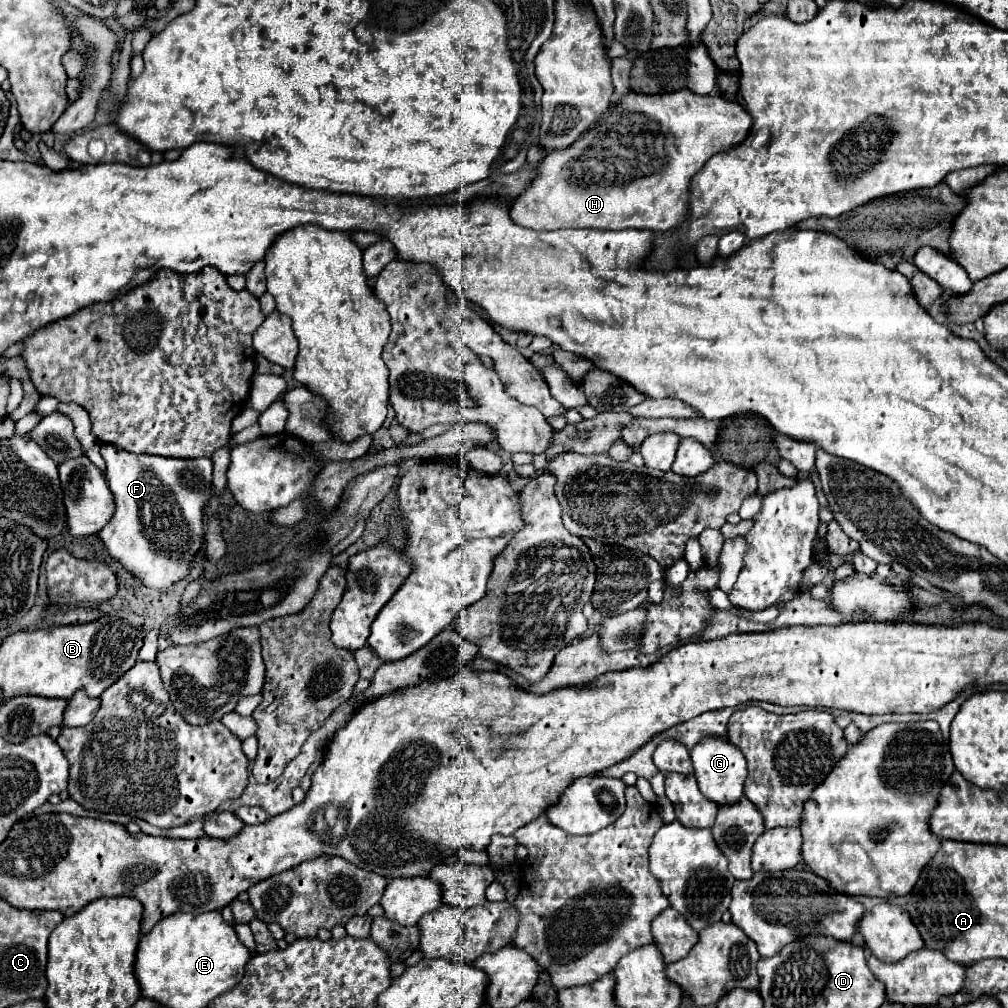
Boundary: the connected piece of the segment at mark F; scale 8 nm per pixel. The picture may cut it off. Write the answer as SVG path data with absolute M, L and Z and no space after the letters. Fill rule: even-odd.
M104 443L100 447L100 453L106 461L106 481L116 505L112 519L98 533L108 553L148 587L164 589L184 579L188 571L188 561L194 557L202 543L202 509L210 497L212 459L172 459L160 455L144 455L126 451L110 443Z

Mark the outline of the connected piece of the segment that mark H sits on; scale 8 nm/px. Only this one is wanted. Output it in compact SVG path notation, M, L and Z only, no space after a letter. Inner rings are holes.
M690 89L646 95L628 91L610 109L606 121L582 133L572 145L548 153L536 169L530 185L512 201L510 217L534 231L556 229L648 229L662 233L680 225L688 215L690 179L704 163L740 141L750 131L750 115L734 103L714 95L698 95Z

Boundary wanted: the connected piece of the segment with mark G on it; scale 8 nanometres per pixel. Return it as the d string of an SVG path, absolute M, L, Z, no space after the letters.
M704 737L698 741L698 745L692 747L690 751L692 765L694 765L694 775L698 779L700 791L714 803L724 805L724 803L734 803L740 801L744 795L744 781L748 775L748 763L744 753L732 745L726 737Z

